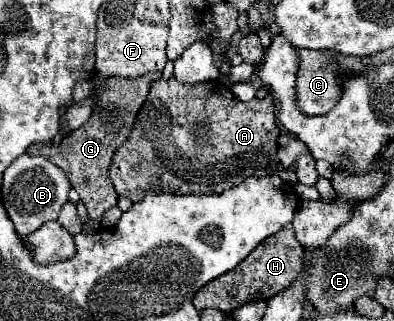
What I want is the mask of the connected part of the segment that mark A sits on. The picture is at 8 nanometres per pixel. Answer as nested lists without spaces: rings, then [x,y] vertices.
[[[174,76],[168,80],[152,82],[150,94],[136,118],[128,142],[124,142],[110,166],[110,180],[118,196],[126,196],[132,202],[140,202],[144,192],[156,190],[166,194],[222,194],[228,188],[234,188],[248,176],[270,176],[272,170],[280,168],[276,156],[278,146],[272,136],[278,136],[280,128],[276,124],[276,100],[274,96],[254,98],[250,102],[240,102],[228,86],[220,80],[182,84]]]

